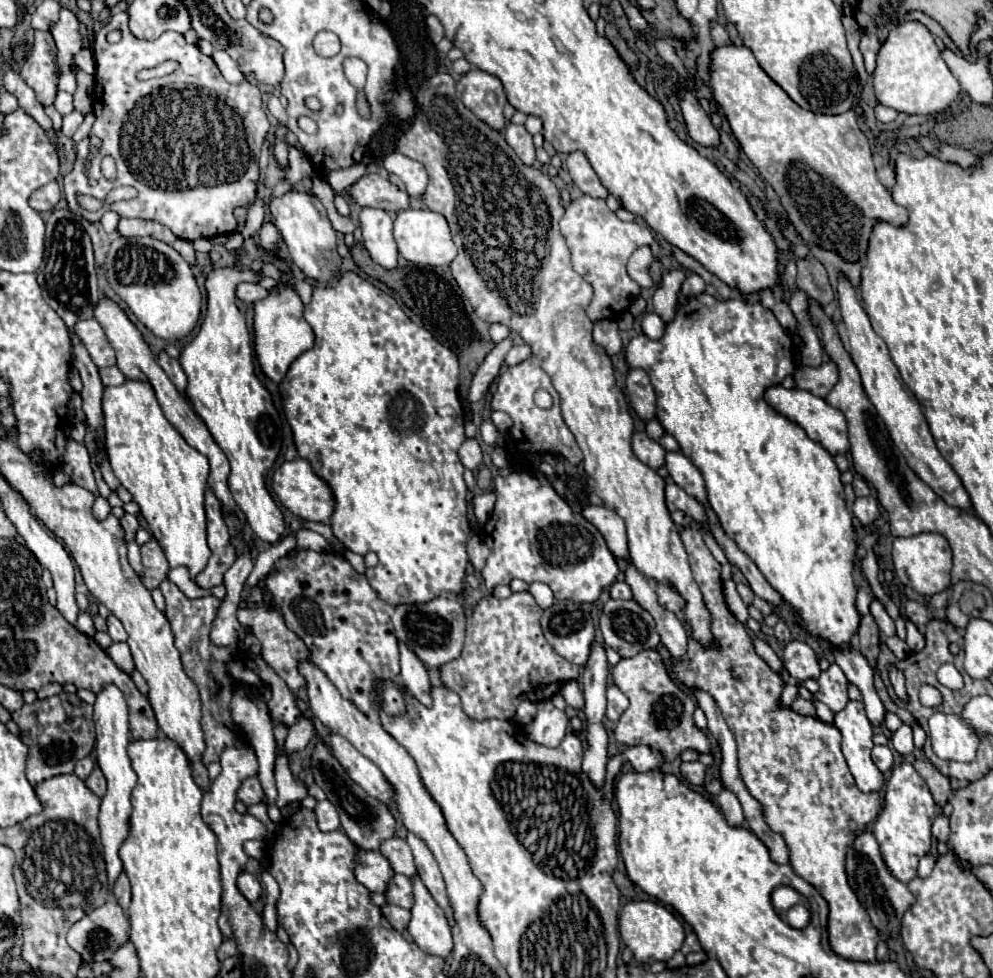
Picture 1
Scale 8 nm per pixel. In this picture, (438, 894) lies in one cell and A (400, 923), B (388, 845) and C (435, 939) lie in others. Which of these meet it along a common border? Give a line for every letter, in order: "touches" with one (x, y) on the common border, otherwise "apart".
A: apart
B: touches (412, 853)
C: touches (434, 900)

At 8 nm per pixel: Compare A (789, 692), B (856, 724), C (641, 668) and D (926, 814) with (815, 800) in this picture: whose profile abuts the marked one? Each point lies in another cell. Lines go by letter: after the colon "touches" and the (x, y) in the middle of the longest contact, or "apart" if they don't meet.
A: touches (780, 699)
B: touches (848, 765)
C: touches (677, 681)
D: touches (880, 810)

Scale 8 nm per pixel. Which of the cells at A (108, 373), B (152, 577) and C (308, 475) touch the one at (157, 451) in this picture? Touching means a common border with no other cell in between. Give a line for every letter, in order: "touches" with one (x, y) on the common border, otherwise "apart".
A: touches (115, 385)
B: touches (162, 550)
C: apart

